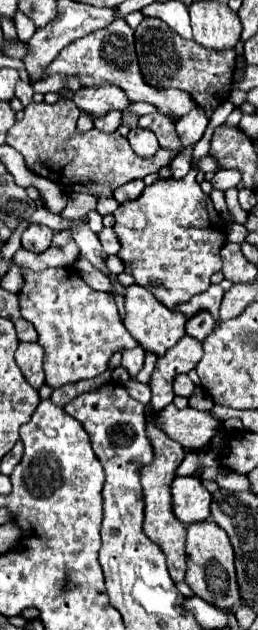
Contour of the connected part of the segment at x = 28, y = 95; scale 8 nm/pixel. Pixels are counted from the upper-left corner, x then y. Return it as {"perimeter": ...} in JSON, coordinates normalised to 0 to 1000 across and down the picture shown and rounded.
{"perimeter":[[[70,130],[70,137],[62,137],[62,152],[78,156],[78,162],[85,162],[85,168],[101,171],[116,162],[124,162],[124,152],[132,152],[132,143],[124,143],[124,137],[116,133],[93,133],[93,130]]]}

